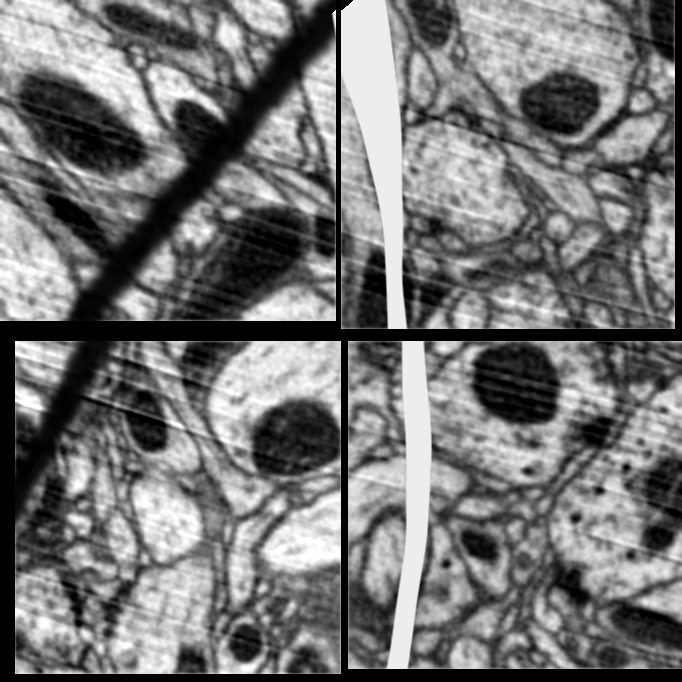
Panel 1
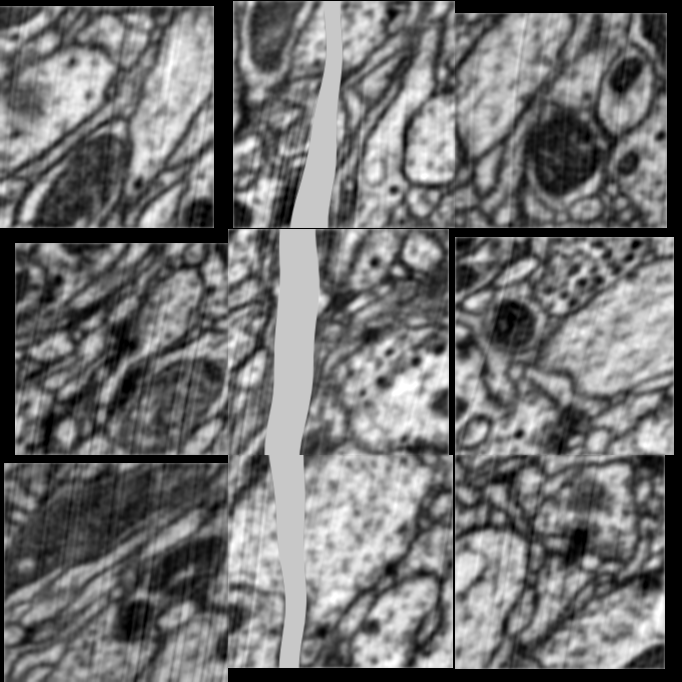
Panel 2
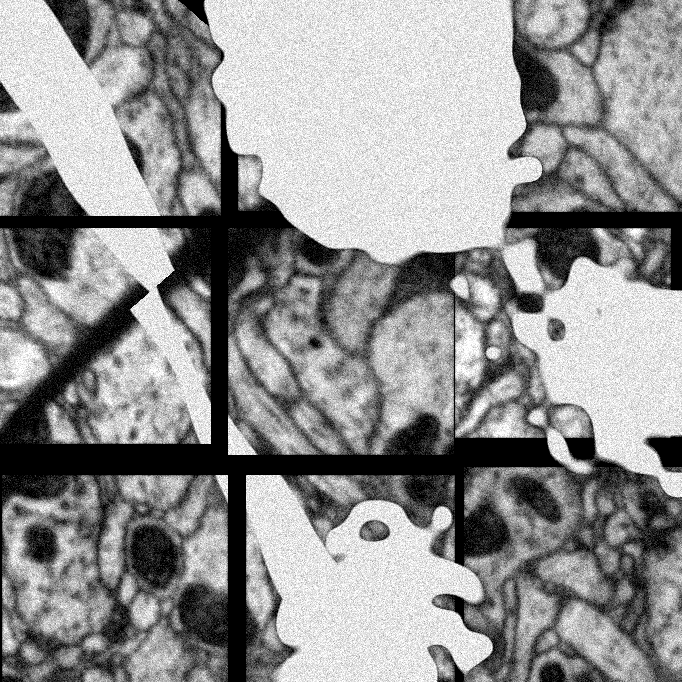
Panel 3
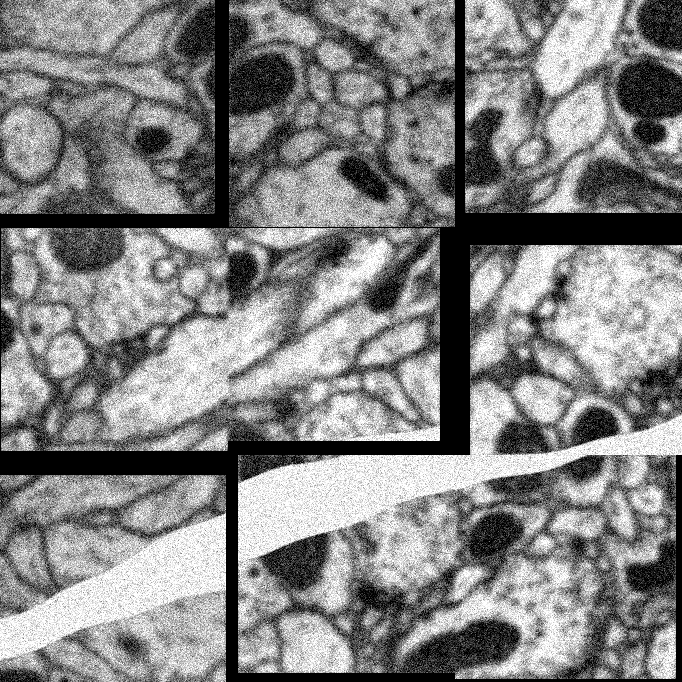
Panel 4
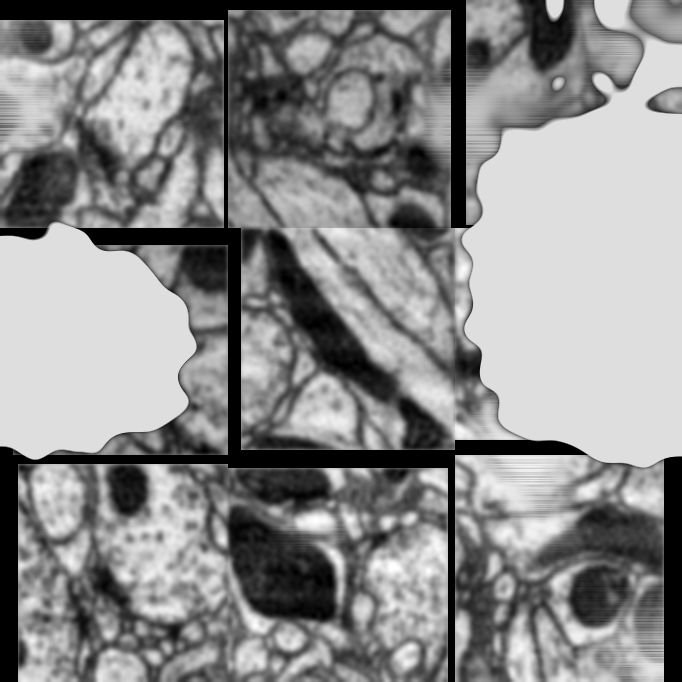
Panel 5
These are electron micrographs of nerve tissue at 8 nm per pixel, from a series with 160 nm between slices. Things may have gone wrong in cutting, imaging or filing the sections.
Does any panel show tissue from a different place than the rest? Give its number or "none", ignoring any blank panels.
2

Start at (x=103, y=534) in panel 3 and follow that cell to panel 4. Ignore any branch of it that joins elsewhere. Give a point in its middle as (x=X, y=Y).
(x=462, y=581)

